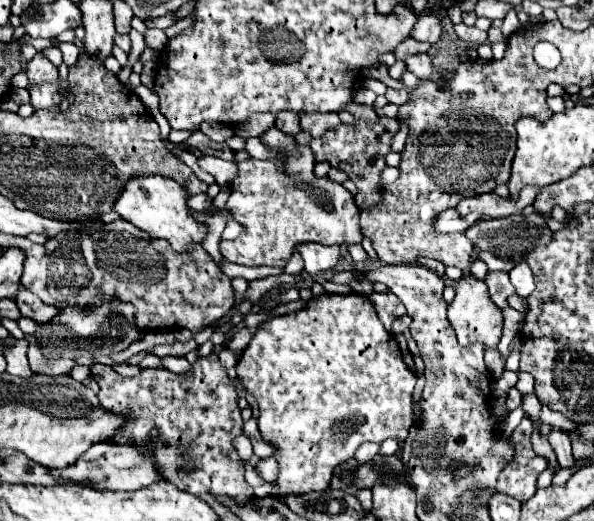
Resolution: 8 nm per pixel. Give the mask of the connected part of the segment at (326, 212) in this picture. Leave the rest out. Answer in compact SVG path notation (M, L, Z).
M276 125L270 127L260 135L260 141L264 143L266 149L280 151L282 157L278 159L246 159L238 165L238 177L230 185L230 199L226 201L228 211L232 213L234 221L238 221L244 227L244 233L238 239L232 241L220 241L220 253L236 263L236 265L272 265L272 267L286 267L290 255L294 253L296 245L316 241L322 245L342 245L344 241L348 245L360 243L362 233L360 233L360 209L354 203L354 197L336 181L328 177L316 177L314 175L314 151L308 145L298 145L292 135L280 131Z

